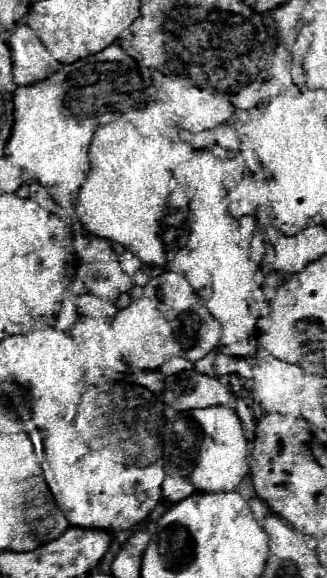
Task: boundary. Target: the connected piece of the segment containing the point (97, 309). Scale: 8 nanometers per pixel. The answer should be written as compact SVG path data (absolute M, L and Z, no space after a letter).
M87 291L79 293L77 295L77 309L83 317L115 317L117 315L117 309L113 303L109 301L103 301Z

